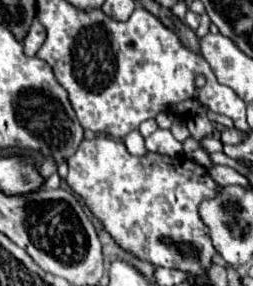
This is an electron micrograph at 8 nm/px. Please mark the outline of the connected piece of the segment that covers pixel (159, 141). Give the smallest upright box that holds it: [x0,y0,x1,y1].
[145,129,183,155]

